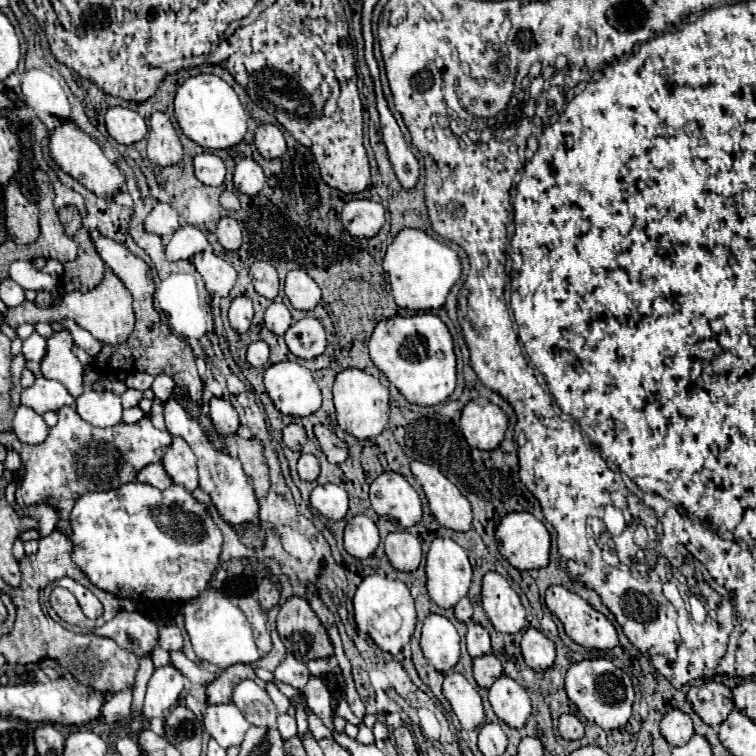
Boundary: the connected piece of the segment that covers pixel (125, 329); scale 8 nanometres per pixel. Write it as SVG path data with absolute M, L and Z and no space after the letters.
M106 269L104 279L96 289L90 289L86 293L80 293L80 291L66 293L60 299L60 303L44 307L44 309L36 307L30 301L24 301L22 305L8 309L8 313L2 317L2 321L10 327L18 327L22 323L32 323L32 325L36 325L36 323L60 323L62 319L76 321L82 329L88 329L100 343L108 343L108 345L124 343L134 329L132 295L128 293L128 289L124 289L122 281L110 269Z

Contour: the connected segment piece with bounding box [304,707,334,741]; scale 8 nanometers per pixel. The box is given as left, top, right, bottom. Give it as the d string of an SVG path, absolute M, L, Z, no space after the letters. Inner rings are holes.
M304 707L304 711L306 711L306 715L308 715L308 727L310 727L310 733L314 735L314 739L316 739L316 741L320 741L320 739L324 739L324 737L334 739L332 729L330 729L330 727L326 727L326 725L322 723L322 719L320 719L316 713L312 713L308 707Z

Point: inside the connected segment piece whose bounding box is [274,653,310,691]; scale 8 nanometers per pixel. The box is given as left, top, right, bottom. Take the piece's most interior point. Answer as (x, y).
(291, 671)

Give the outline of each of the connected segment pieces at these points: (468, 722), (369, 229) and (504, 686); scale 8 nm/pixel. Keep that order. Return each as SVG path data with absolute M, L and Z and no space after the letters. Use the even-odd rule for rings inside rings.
M450 673L444 679L442 693L456 713L462 729L470 731L484 723L484 707L478 691L460 673Z
M352 199L342 211L342 225L354 237L374 237L384 225L384 207L370 199Z
M498 677L488 689L488 701L500 721L514 729L522 729L530 717L530 697L526 689L512 677Z

